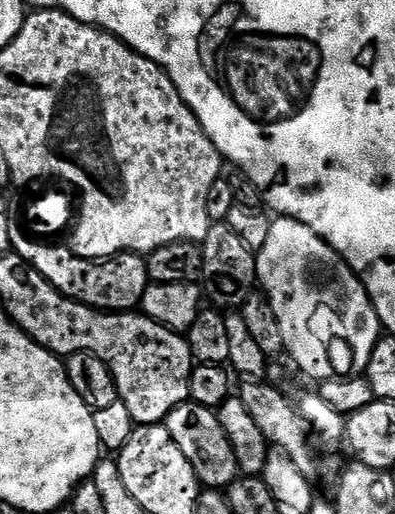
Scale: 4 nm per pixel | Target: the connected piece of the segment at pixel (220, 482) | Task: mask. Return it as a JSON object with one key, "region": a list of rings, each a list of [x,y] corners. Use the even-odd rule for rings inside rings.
{"region":[[[189,399],[173,407],[173,411],[169,411],[165,424],[169,435],[173,435],[173,443],[177,443],[185,459],[193,463],[193,471],[197,475],[200,486],[223,491],[240,476],[233,447],[229,447],[229,435],[225,435],[225,430],[221,428],[216,410],[201,407],[201,403]]]}

